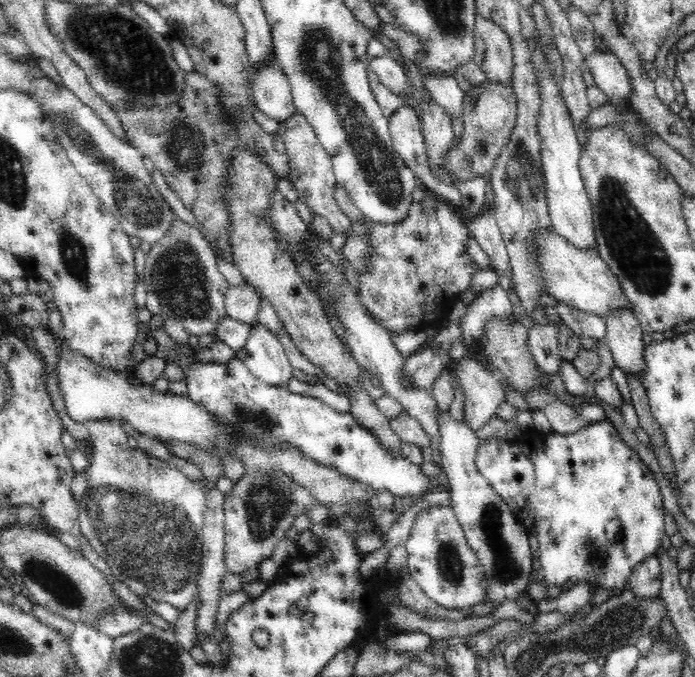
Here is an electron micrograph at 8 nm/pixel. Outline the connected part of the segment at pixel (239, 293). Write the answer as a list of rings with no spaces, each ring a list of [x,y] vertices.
[[[250,284],[245,286],[229,286],[226,292],[226,313],[229,318],[238,320],[244,324],[252,324],[257,321],[258,312],[264,306],[262,295],[258,295],[256,288]]]

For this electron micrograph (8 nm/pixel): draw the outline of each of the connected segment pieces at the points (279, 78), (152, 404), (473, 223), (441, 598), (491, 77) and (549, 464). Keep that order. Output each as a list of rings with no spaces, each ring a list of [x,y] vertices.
[[[276,56],[262,63],[253,74],[252,92],[256,106],[274,120],[282,123],[296,111],[290,83],[283,75]]]
[[[67,355],[62,360],[56,360],[57,379],[67,414],[81,426],[90,419],[111,418],[118,423],[124,420],[134,431],[160,443],[178,440],[194,445],[196,441],[205,443],[208,437],[215,435],[208,413],[196,407],[194,402],[182,398],[182,395],[169,390],[156,391],[151,384],[142,383],[134,375],[124,377],[118,371],[99,368],[86,359],[74,359]]]
[[[482,209],[476,218],[470,220],[470,229],[474,233],[476,242],[486,252],[491,260],[491,264],[495,266],[495,270],[504,272],[511,279],[511,287],[514,289],[514,281],[512,281],[512,271],[510,271],[510,261],[506,247],[497,225],[494,215],[486,215],[486,209]]]
[[[449,505],[431,506],[426,510],[421,510],[413,522],[413,527],[409,537],[405,542],[408,551],[407,570],[410,576],[416,580],[418,586],[444,608],[466,608],[466,606],[476,606],[486,602],[486,588],[488,579],[484,575],[484,567],[479,564],[477,555],[466,540],[460,521],[455,516],[454,509]]]
[[[478,15],[474,41],[474,62],[486,73],[487,81],[513,86],[513,48],[507,32]]]
[[[607,419],[602,422],[590,424],[586,428],[569,435],[560,433],[548,433],[544,437],[544,442],[540,448],[523,448],[516,444],[508,444],[504,440],[491,437],[480,441],[477,452],[475,453],[475,466],[478,467],[480,475],[486,479],[486,482],[504,499],[504,502],[512,509],[512,512],[519,517],[521,525],[525,528],[530,541],[531,552],[533,553],[534,570],[542,580],[546,580],[550,586],[560,586],[564,582],[580,584],[580,580],[588,582],[598,582],[600,588],[610,588],[612,592],[621,594],[625,591],[624,587],[629,583],[629,576],[632,574],[634,567],[642,563],[648,556],[657,556],[658,550],[664,538],[664,507],[662,506],[662,495],[660,487],[648,466],[640,459],[640,456],[634,449],[626,444],[613,424]]]

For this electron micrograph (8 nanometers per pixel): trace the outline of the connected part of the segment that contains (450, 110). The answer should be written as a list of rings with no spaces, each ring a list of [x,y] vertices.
[[[426,77],[424,85],[446,113],[454,118],[463,116],[463,100],[465,92],[458,87],[457,81],[446,77]]]

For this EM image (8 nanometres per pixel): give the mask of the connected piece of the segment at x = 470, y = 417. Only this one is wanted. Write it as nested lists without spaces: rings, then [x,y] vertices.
[[[470,357],[455,368],[465,396],[465,424],[474,431],[495,416],[498,405],[506,400],[504,388],[496,373]]]

